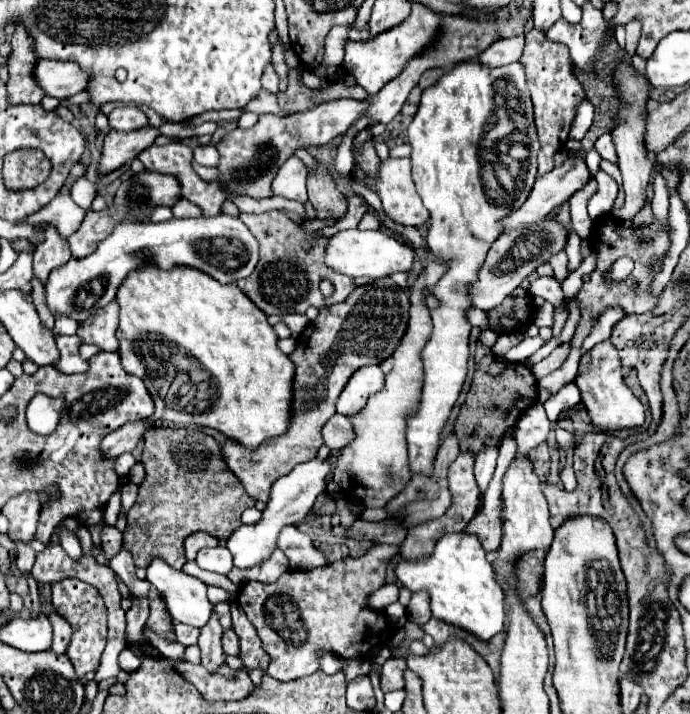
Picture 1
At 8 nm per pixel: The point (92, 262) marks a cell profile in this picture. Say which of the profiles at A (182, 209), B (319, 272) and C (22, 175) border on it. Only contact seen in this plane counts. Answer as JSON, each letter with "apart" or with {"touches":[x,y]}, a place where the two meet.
{"A":{"touches":[187,217]},"B":{"touches":[258,248]},"C":"apart"}

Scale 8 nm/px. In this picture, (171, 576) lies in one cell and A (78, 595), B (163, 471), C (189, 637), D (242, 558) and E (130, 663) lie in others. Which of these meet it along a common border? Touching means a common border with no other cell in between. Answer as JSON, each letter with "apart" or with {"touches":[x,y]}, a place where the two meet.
{"A":"apart","B":{"touches":[165,563]},"C":{"touches":[188,624]},"D":"apart","E":"apart"}

